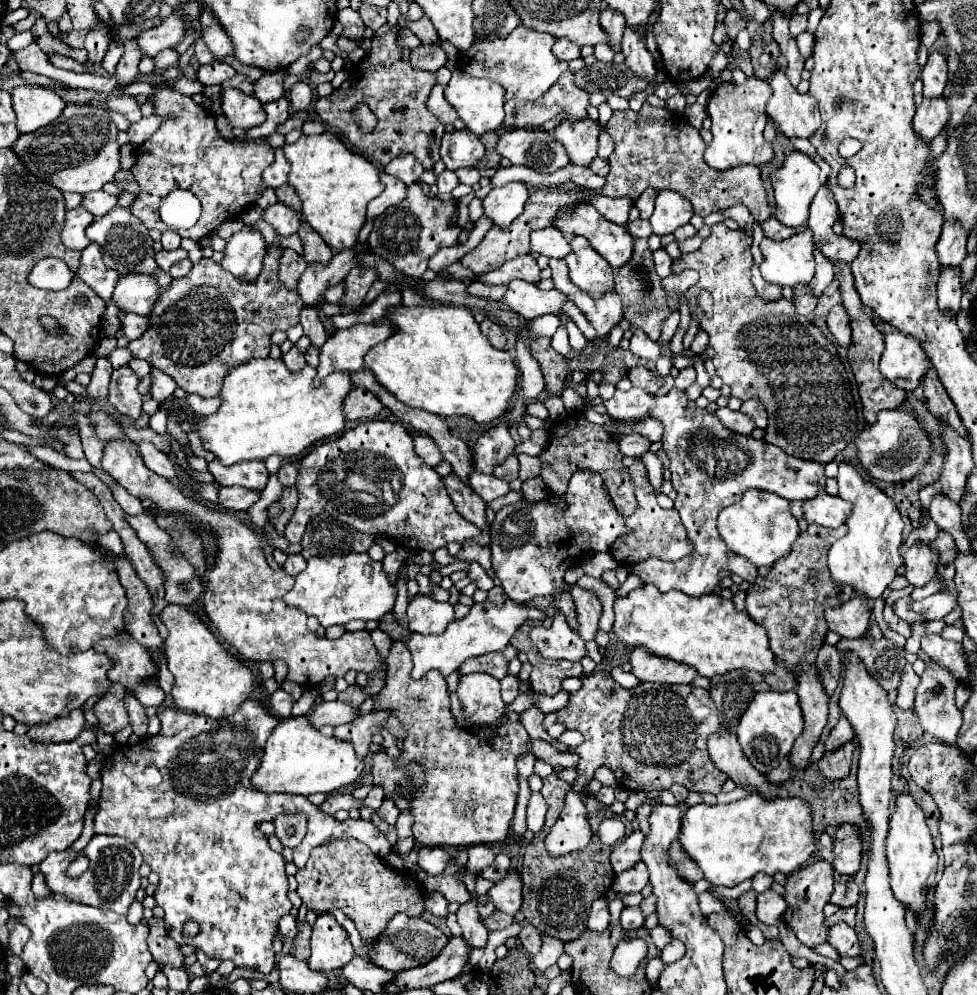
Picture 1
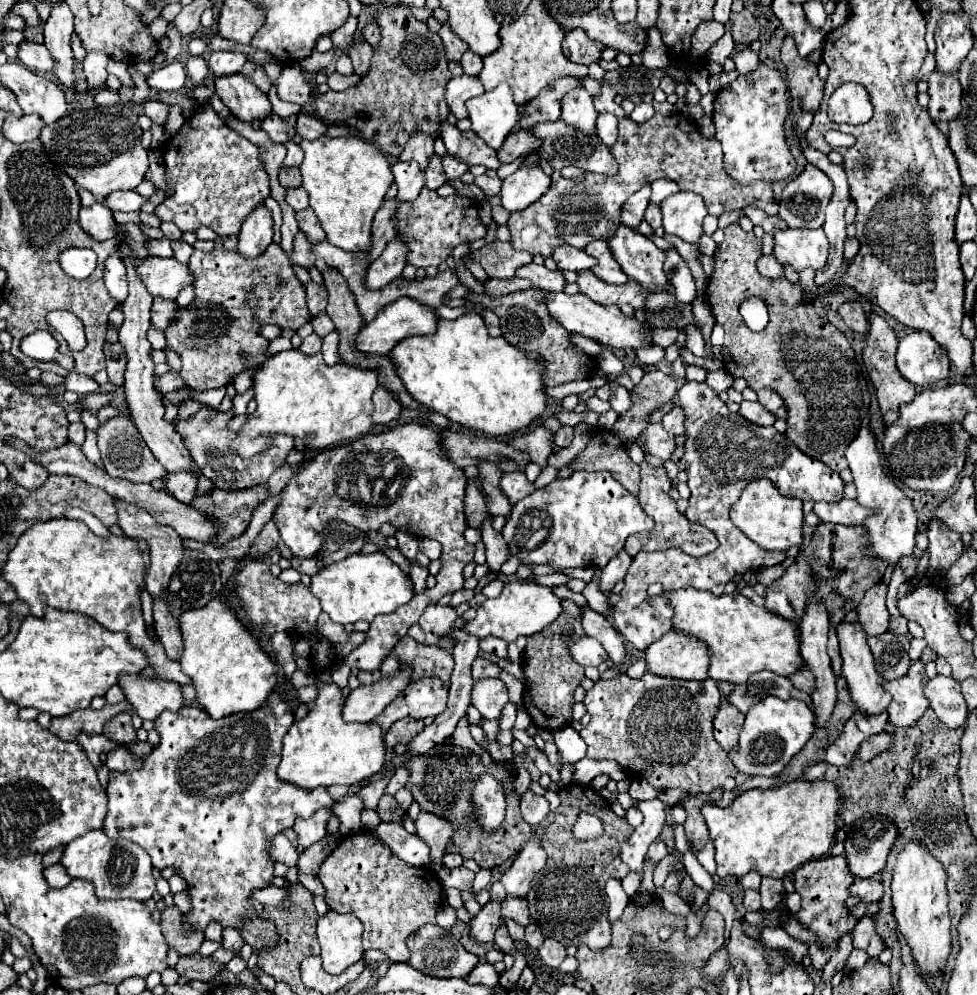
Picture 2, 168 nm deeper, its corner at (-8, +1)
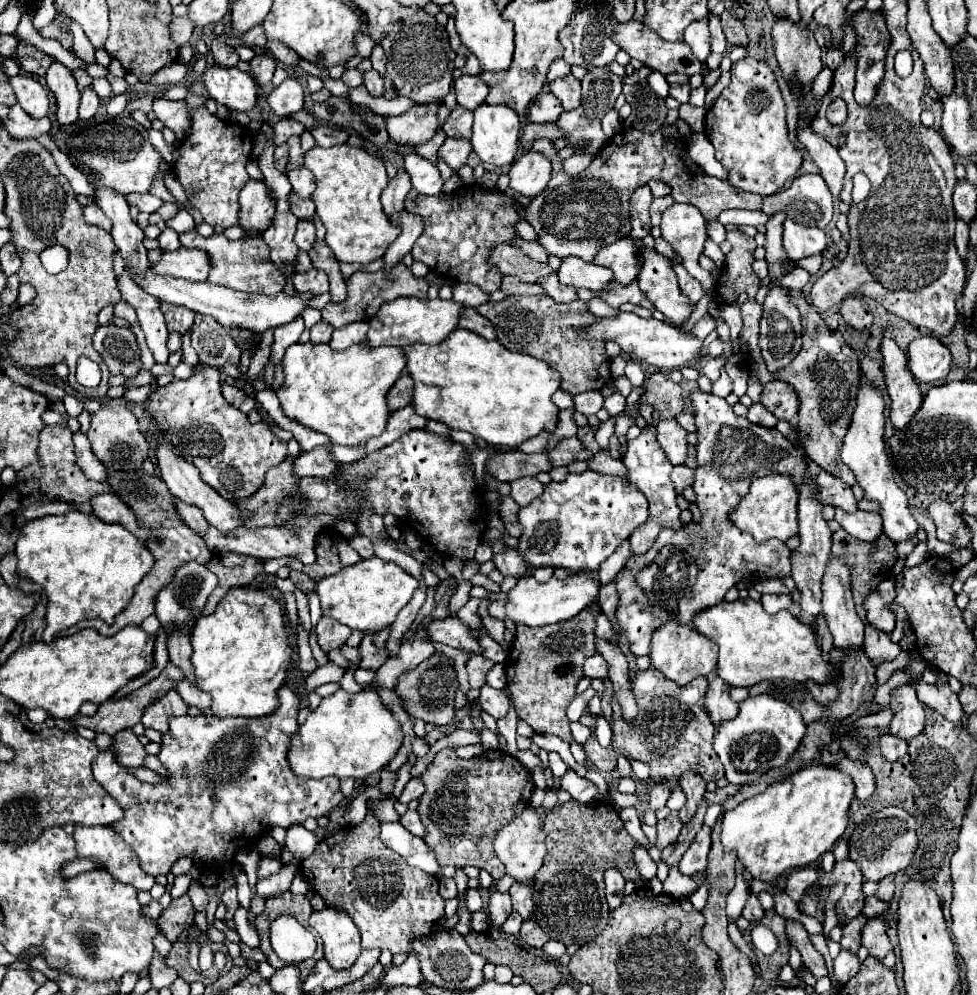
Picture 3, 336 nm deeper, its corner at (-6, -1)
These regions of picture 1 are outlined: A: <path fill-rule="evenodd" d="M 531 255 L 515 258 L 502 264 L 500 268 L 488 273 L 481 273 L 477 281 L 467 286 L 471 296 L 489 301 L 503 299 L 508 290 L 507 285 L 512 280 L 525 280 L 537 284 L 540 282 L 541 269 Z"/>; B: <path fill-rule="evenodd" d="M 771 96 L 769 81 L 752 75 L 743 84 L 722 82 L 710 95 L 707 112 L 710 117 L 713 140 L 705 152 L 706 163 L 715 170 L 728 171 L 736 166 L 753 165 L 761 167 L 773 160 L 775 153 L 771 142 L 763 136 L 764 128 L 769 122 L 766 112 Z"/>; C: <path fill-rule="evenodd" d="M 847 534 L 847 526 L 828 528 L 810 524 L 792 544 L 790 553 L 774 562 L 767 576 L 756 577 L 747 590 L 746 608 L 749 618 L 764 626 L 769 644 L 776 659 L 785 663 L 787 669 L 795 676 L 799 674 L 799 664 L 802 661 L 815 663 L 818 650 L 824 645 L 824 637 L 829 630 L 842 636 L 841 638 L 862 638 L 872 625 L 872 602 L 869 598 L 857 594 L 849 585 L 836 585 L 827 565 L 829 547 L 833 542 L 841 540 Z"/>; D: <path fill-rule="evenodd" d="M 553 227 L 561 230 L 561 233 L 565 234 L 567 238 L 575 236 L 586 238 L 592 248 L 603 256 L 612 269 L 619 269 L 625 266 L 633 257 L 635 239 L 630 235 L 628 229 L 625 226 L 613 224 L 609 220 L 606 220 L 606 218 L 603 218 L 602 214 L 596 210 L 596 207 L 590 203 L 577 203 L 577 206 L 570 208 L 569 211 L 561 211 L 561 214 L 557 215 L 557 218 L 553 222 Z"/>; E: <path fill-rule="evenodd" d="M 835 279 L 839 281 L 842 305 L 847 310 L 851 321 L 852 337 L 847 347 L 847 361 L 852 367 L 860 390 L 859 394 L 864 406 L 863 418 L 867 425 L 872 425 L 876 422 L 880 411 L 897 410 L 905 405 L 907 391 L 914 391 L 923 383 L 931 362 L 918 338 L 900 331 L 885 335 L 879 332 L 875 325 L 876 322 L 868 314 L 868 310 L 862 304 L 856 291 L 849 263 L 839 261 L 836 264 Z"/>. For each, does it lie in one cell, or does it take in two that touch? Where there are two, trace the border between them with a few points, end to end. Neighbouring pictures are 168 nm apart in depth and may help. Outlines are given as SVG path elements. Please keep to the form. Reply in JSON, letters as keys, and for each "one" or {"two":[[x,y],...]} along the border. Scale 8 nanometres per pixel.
{"A":{"two":[[477,281],[492,283],[506,285]]},"B":"one","C":{"two":[[854,592],[847,601],[830,607],[823,613],[824,620],[829,629]]},"D":"one","E":{"two":[[884,335],[884,349],[878,362],[878,369],[893,384],[906,391]]}}

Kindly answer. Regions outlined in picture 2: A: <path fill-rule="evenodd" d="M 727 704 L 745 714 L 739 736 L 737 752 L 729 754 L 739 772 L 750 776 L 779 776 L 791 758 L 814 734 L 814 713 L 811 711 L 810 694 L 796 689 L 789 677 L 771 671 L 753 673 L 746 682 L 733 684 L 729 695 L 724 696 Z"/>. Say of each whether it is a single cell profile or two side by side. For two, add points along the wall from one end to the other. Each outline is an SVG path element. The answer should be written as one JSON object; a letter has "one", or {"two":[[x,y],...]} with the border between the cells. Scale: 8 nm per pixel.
{"A":{"two":[[810,706],[798,697],[781,698],[777,695],[768,694],[744,713]]}}

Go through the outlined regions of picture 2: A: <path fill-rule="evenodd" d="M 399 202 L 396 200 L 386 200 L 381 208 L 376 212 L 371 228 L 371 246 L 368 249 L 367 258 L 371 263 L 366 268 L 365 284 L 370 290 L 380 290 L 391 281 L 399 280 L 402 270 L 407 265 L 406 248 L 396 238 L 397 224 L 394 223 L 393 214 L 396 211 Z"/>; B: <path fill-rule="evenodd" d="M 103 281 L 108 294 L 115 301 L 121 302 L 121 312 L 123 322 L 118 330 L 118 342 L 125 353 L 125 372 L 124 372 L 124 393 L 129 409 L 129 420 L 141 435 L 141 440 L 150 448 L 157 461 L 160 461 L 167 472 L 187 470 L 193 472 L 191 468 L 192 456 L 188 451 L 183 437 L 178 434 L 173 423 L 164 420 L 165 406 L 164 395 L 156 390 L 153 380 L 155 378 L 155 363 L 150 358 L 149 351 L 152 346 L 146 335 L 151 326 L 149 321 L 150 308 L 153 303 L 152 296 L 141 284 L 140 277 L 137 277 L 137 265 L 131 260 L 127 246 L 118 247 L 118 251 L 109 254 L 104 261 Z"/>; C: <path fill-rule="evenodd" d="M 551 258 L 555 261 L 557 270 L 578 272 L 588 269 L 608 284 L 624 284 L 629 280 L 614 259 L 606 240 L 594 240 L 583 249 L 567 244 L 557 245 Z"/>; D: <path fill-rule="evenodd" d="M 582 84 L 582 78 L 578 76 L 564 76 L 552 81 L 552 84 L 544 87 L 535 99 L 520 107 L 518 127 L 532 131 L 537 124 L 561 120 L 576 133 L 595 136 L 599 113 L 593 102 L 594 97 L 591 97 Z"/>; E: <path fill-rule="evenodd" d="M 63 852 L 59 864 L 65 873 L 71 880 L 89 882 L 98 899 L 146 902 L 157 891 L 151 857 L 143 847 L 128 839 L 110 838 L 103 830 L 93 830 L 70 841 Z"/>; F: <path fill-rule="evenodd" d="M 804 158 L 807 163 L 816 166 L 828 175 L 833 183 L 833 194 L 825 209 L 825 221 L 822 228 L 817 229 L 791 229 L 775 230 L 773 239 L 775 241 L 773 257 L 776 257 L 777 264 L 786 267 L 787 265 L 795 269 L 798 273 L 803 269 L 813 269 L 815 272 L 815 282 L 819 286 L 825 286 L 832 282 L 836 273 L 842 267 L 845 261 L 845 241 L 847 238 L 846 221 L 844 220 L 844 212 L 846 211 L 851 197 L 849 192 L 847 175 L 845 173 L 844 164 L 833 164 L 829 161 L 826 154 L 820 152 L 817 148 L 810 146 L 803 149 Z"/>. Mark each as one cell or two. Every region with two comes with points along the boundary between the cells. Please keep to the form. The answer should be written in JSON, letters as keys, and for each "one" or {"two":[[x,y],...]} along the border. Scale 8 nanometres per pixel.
{"A":{"two":[[395,238],[383,250],[371,261]]},"B":{"two":[[118,251],[125,265],[128,282],[127,295],[122,302]]},"C":{"two":[[582,250],[585,250],[596,260],[591,269]]},"D":{"two":[[582,88],[576,88],[563,97],[560,119]]},"E":"one","F":{"two":[[822,228],[824,236],[828,241],[828,254],[823,267],[815,272]]}}

